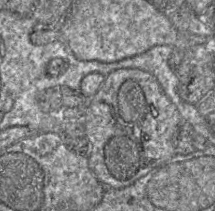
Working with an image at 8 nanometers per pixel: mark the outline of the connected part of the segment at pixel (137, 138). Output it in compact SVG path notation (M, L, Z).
M133 68L112 71L105 76L101 87L88 100L83 111L85 137L92 145L92 151L88 157L89 168L106 188L129 186L176 154L174 148L175 133L182 118L158 80L148 72Z

